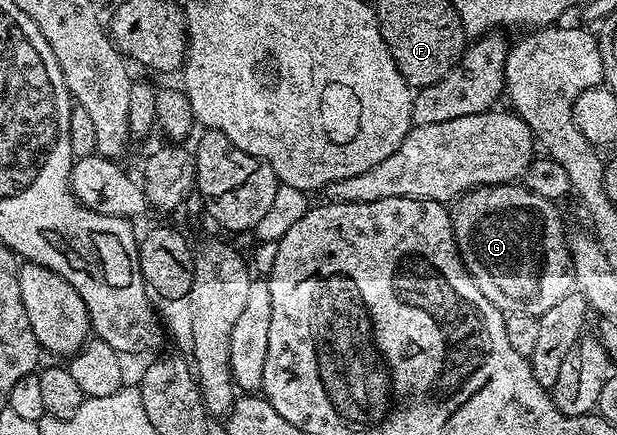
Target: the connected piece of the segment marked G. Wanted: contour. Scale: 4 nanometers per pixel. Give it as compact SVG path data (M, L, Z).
M523 183L505 185L479 185L460 193L450 206L451 226L459 257L469 275L481 287L481 295L496 305L504 315L539 316L561 303L565 295L576 288L574 268L571 265L571 251L568 245L569 233L563 230L556 202L537 195Z

